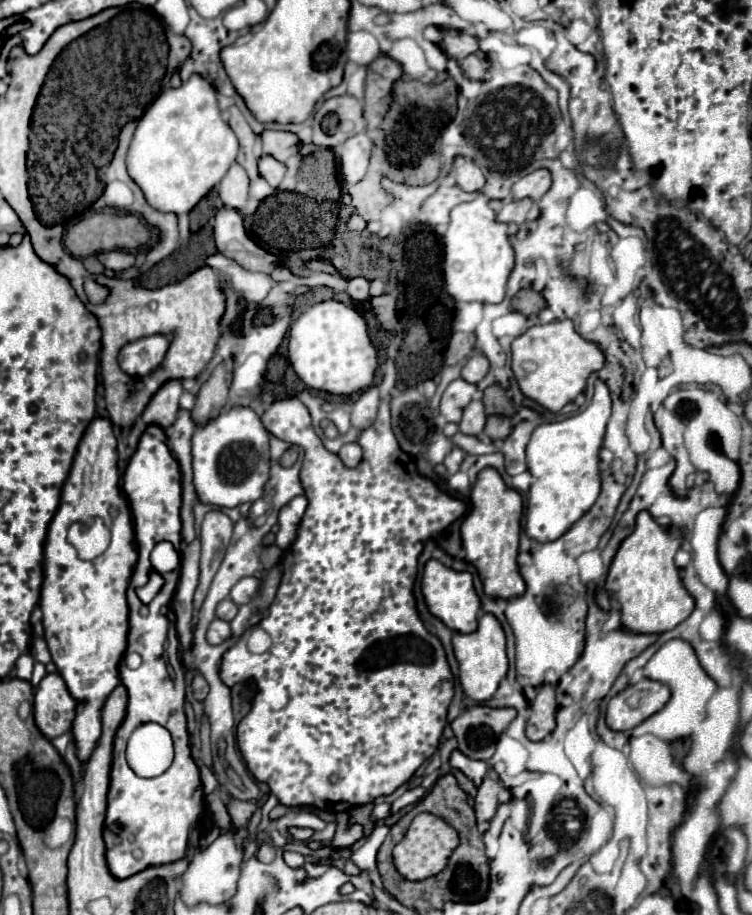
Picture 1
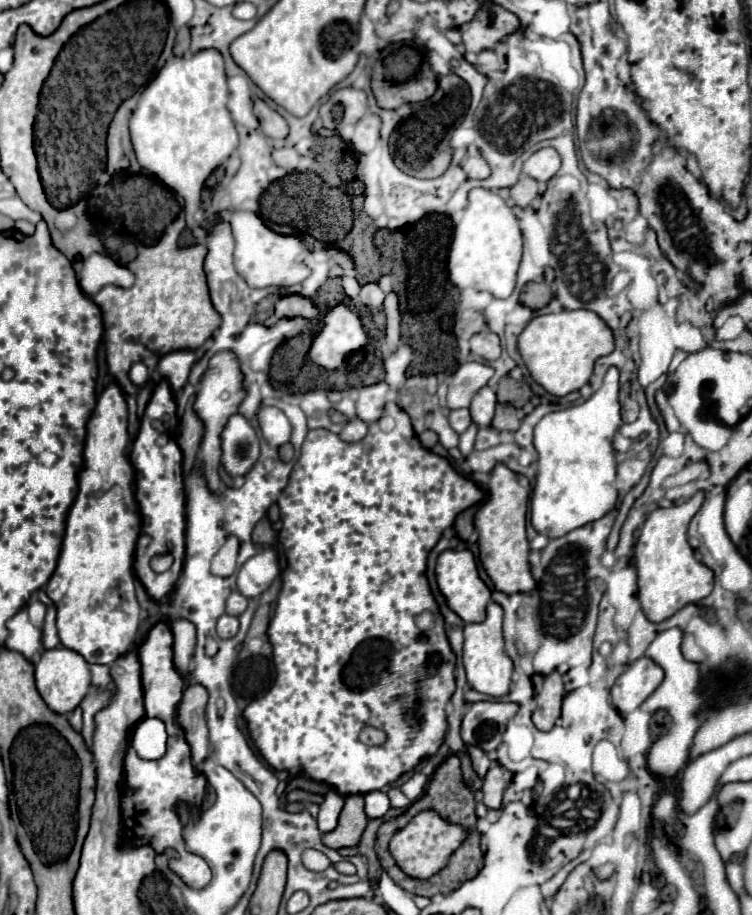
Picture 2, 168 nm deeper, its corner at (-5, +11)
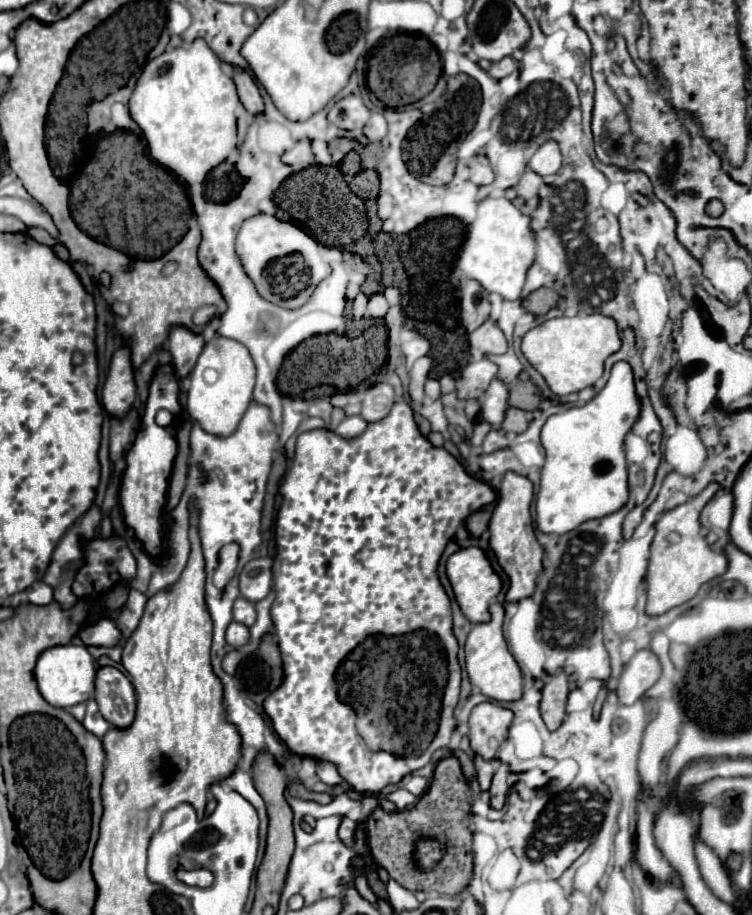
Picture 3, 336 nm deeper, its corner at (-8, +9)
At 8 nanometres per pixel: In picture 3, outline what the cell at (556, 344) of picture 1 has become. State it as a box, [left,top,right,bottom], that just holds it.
[521,314,621,396]

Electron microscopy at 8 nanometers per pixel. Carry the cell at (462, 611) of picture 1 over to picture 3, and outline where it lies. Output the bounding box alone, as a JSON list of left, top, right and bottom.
[447,548,501,624]

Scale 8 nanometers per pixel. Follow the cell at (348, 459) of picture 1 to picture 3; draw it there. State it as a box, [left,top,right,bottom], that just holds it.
[335,416,367,438]

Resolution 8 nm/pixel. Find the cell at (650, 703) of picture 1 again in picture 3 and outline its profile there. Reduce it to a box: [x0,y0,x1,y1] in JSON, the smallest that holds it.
[617,650,661,706]

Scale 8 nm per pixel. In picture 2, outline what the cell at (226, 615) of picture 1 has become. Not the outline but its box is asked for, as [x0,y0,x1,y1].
[226,592,248,616]

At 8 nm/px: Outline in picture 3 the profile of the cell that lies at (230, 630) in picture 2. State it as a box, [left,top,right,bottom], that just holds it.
[225,622,249,648]

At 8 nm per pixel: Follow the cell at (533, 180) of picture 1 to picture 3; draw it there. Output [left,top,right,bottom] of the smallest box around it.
[529,142,561,176]

